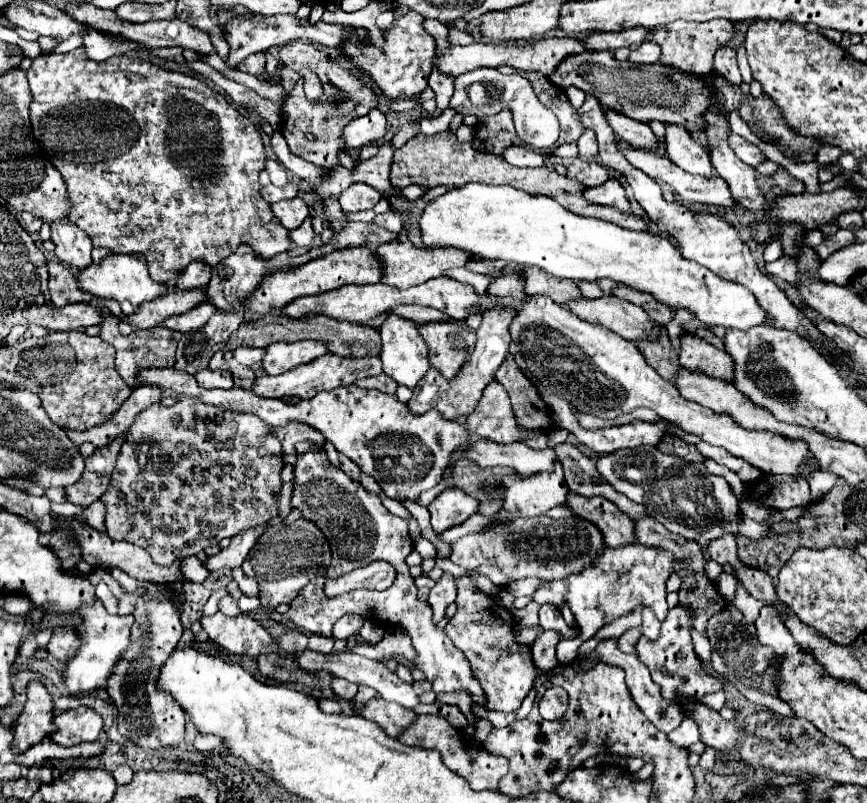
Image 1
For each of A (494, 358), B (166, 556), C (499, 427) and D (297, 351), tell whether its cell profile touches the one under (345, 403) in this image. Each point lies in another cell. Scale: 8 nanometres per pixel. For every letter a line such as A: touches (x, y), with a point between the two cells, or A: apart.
A: touches (430, 410)
B: touches (227, 409)
C: touches (468, 432)
D: apart

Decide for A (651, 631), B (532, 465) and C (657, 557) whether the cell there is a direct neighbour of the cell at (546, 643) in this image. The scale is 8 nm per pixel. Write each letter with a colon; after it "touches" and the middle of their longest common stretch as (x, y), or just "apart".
A: apart
B: apart
C: touches (555, 652)

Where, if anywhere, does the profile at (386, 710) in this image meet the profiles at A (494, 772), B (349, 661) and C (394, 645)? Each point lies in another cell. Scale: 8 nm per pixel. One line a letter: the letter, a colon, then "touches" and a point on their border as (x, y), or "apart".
A: touches (407, 726)
B: touches (393, 702)
C: apart

